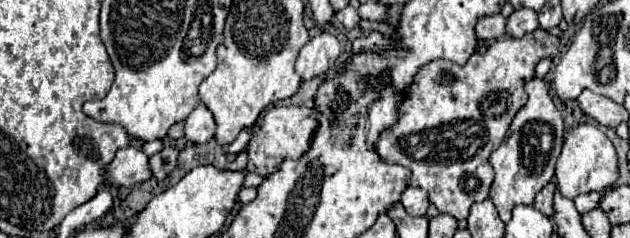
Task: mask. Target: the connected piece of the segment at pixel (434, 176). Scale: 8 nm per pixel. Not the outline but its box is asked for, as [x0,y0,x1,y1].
[378,28,558,218]

